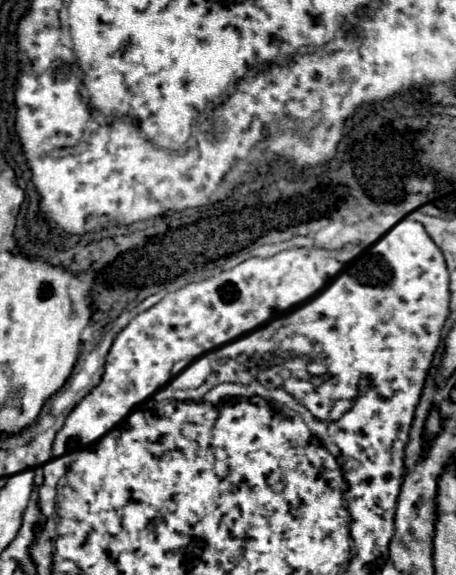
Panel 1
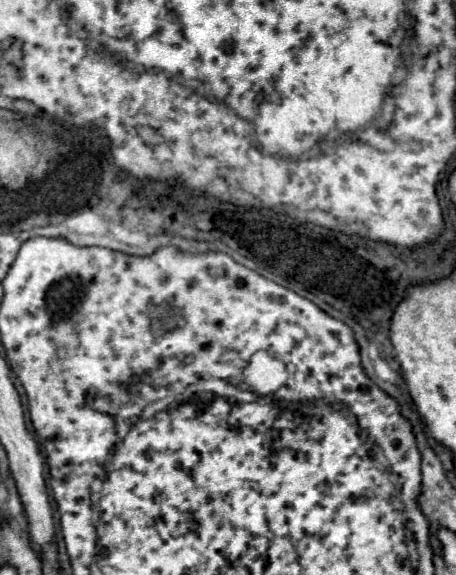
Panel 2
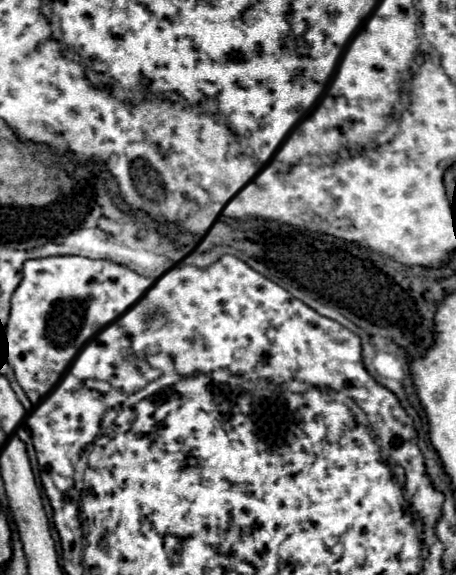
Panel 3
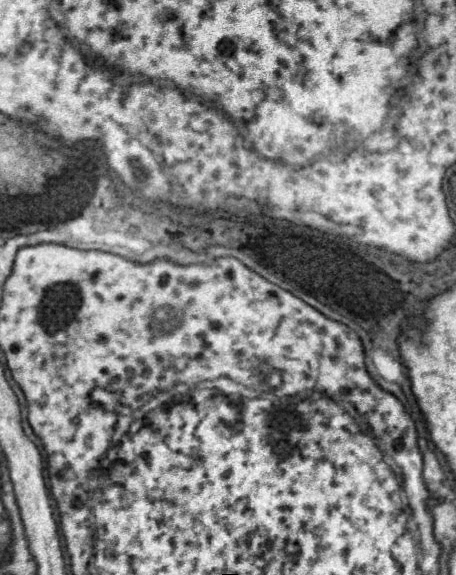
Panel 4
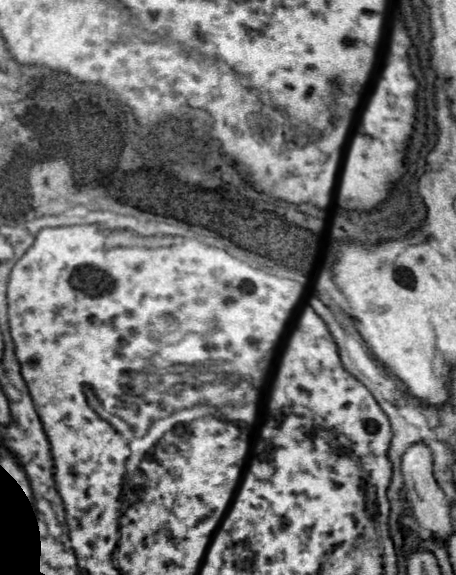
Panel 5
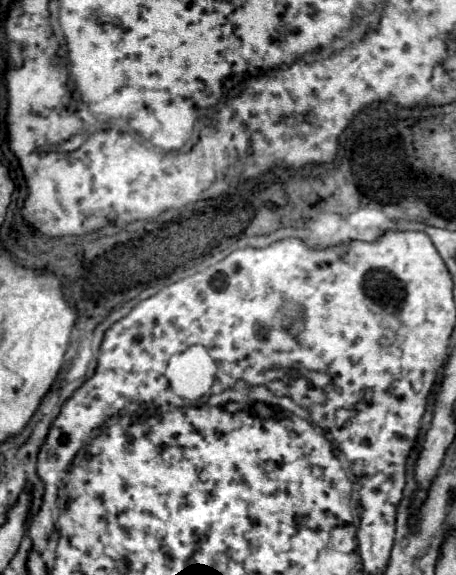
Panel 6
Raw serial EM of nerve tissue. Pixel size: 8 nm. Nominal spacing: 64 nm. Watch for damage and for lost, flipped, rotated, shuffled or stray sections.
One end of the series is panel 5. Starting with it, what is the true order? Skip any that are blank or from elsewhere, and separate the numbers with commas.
5, 1, 6, 2, 4, 3

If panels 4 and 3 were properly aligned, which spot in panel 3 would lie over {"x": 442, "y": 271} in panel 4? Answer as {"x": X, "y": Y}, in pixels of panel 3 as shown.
{"x": 436, "y": 266}

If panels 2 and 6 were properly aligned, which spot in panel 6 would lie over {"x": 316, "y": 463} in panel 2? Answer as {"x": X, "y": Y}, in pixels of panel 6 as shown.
{"x": 139, "y": 463}

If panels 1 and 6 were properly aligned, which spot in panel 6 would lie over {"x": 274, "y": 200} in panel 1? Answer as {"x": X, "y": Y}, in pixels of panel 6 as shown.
{"x": 268, "y": 189}

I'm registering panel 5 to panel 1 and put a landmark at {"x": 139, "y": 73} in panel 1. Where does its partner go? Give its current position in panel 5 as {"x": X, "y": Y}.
{"x": 336, "y": 73}

